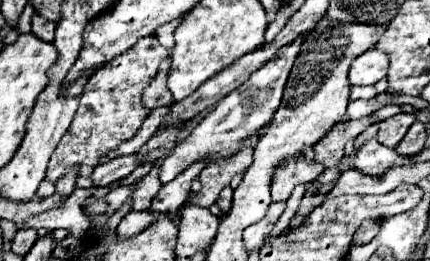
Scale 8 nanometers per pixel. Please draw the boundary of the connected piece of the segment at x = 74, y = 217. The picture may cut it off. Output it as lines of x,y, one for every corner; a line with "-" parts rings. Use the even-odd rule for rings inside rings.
75,188
73,194
65,200
65,204
61,208
53,208
53,212
43,212
37,214
29,220
25,220
23,224
17,224
17,230
23,228
65,228
69,230
71,236
85,236
85,232
89,230
89,220
85,220
85,214
81,210
81,204
85,202
85,198
91,196
89,188

